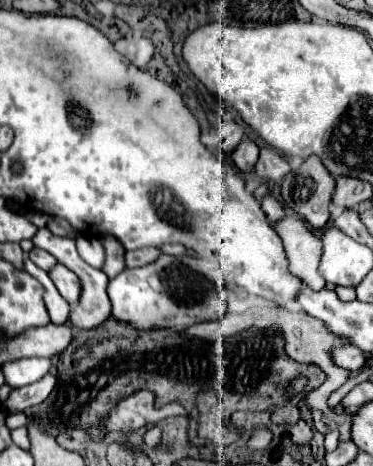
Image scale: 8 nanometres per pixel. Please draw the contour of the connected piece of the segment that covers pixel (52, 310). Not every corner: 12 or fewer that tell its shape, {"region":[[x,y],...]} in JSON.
{"region":[[25,257],[25,271],[45,287],[51,323],[69,319],[69,303],[43,269]]}

